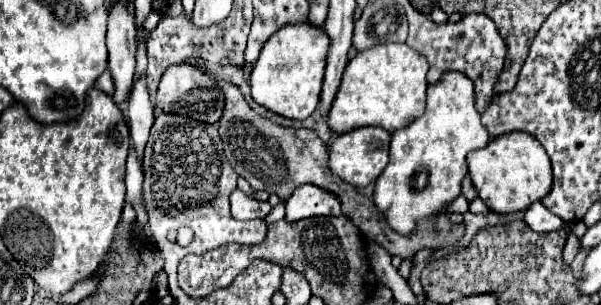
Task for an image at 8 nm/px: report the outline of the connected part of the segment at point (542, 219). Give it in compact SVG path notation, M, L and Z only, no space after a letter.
M534 202L526 212L524 212L524 222L536 230L536 232L548 232L548 230L558 230L564 228L564 220L554 216L550 210L544 208L542 202Z

